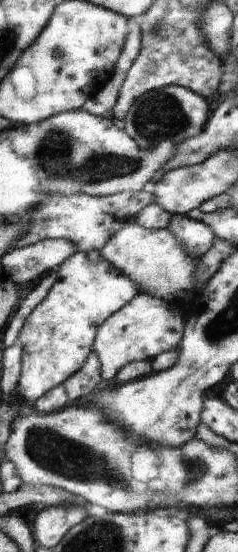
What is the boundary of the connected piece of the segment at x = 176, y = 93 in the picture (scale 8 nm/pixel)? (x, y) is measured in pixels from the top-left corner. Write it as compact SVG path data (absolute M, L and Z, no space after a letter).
M167 85L144 92L133 102L131 110L124 118L124 131L136 141L141 149L152 149L164 140L178 145L202 132L211 115L209 106L215 106L215 104L191 89Z

